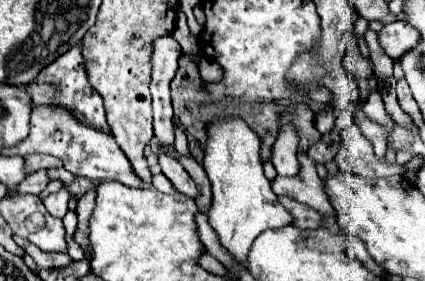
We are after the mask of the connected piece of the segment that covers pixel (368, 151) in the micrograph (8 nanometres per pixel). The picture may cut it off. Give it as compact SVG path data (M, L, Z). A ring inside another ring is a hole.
M356 124L344 128L340 132L340 138L342 138L342 148L336 156L340 170L348 170L348 174L376 174L376 176L404 172L404 168L400 166L380 162L372 150L372 142L364 134L360 134Z

